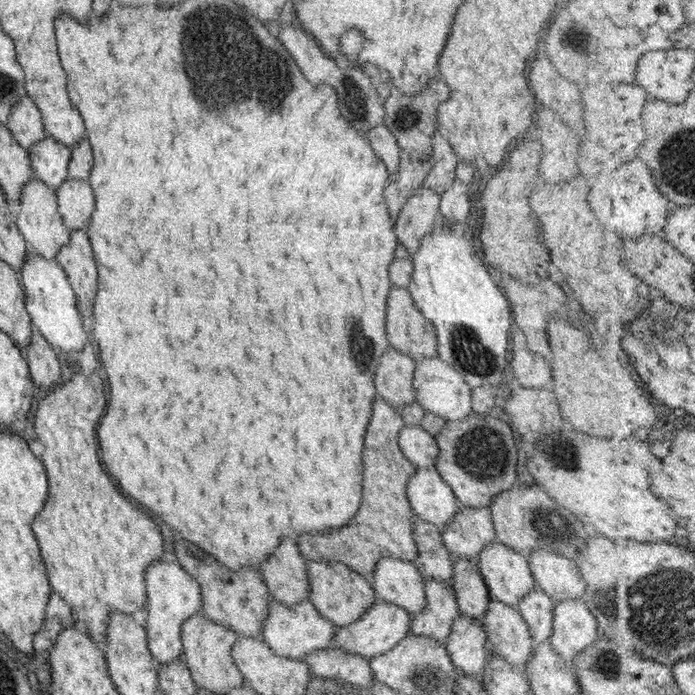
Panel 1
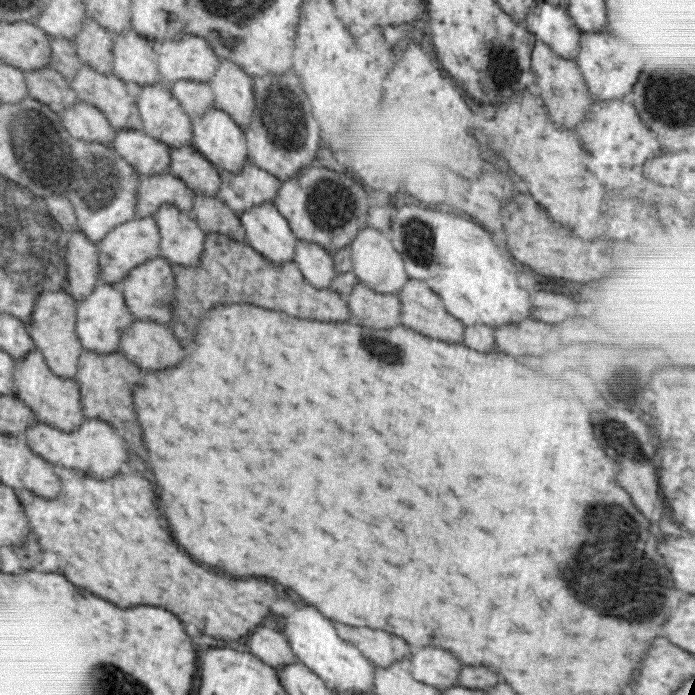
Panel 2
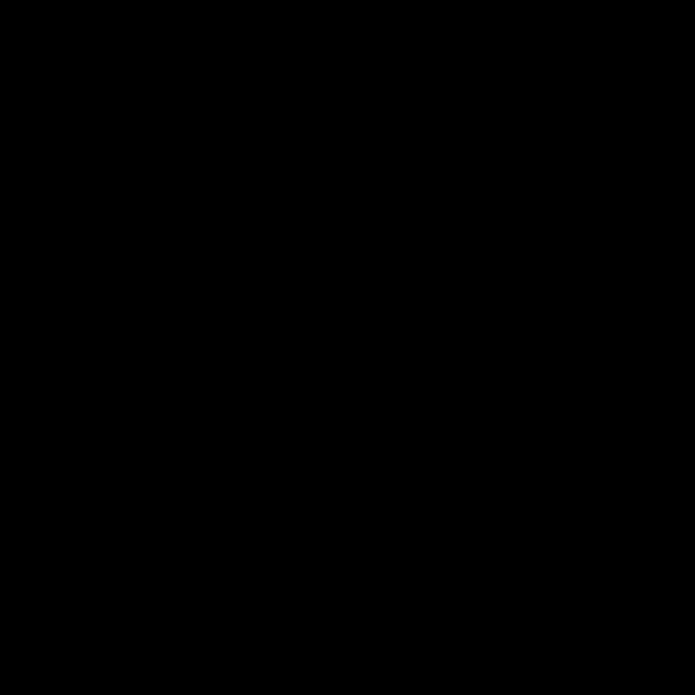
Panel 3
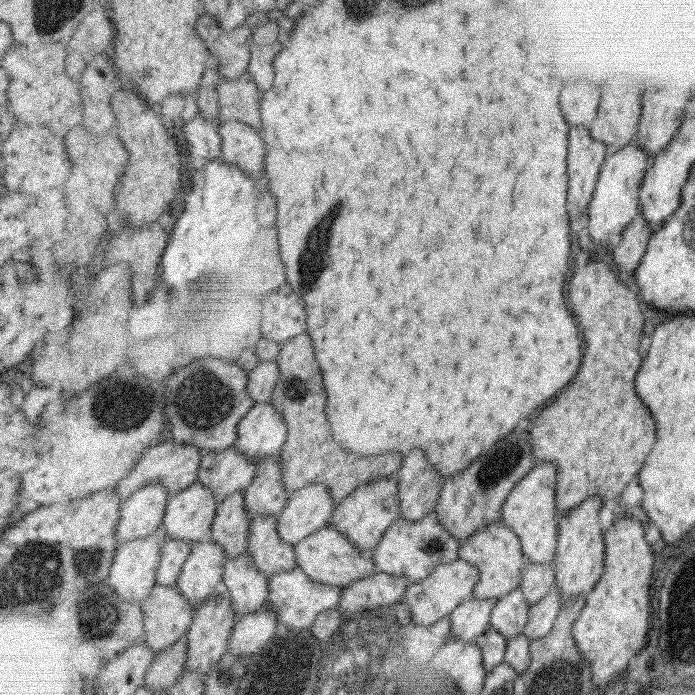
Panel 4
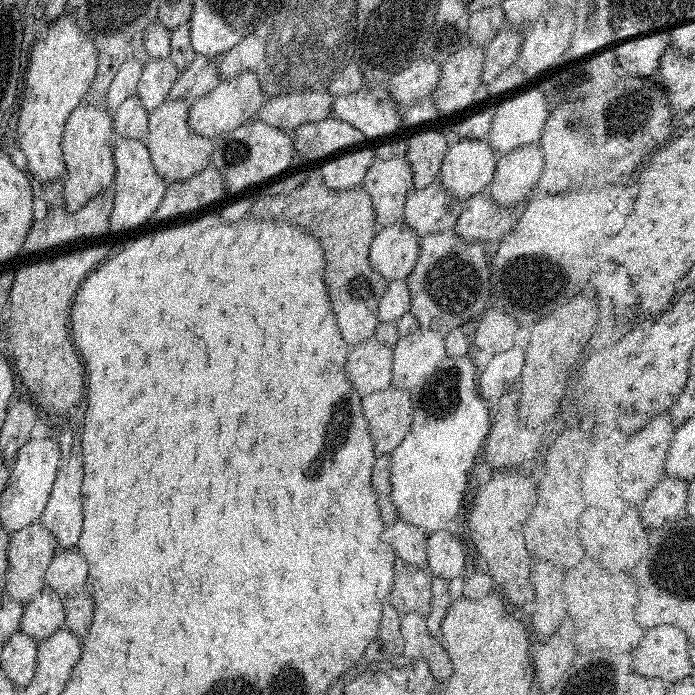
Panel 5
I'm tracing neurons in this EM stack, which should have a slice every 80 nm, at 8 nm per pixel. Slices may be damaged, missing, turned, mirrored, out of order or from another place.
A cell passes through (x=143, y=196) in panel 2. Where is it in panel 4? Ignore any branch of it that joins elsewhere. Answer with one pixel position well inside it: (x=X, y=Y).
(x=273, y=555)

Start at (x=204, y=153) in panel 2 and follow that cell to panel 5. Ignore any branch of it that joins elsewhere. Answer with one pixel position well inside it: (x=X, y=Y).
(x=467, y=168)

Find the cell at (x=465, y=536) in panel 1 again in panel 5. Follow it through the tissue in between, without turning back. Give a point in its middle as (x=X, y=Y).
(x=426, y=211)

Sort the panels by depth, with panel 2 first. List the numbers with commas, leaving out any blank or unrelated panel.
2, 1, 4, 5

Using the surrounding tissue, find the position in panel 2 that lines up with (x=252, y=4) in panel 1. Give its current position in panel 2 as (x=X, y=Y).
(x=685, y=571)

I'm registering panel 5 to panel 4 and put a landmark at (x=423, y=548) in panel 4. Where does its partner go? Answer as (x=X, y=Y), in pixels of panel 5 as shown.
(x=251, y=146)

